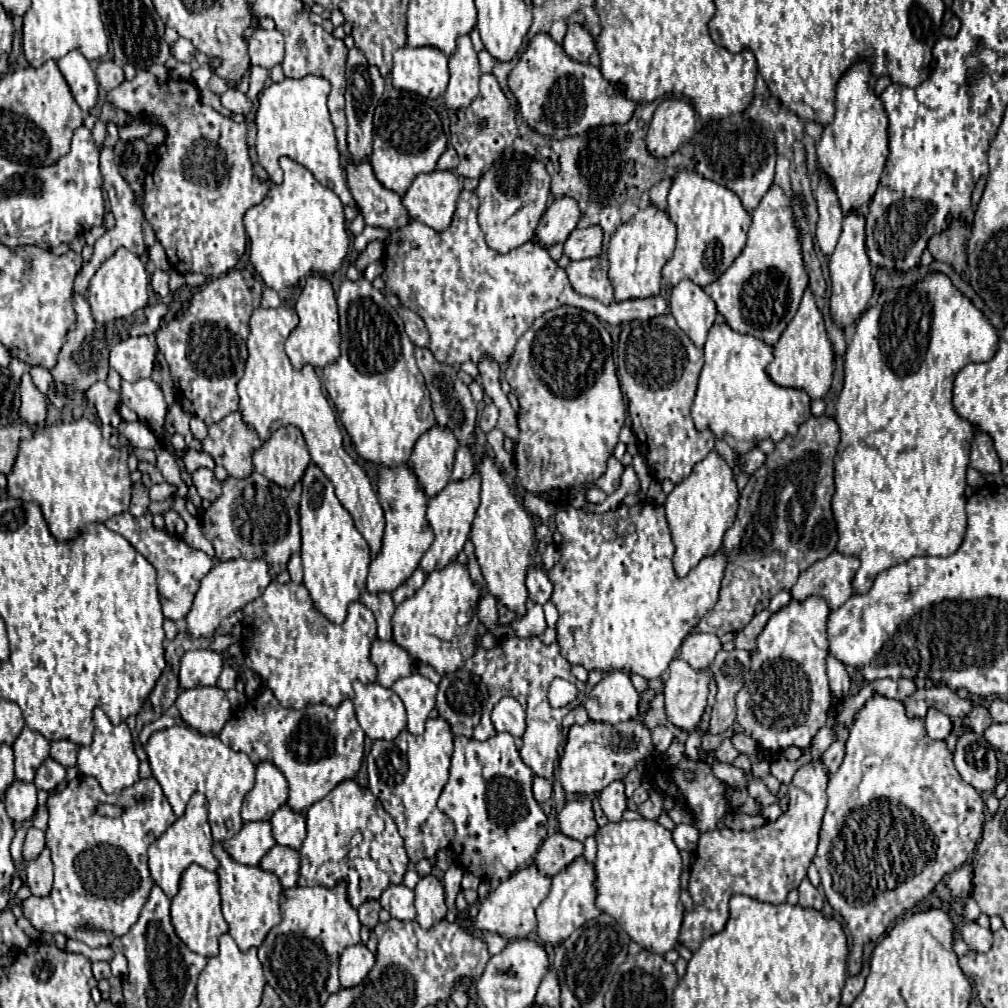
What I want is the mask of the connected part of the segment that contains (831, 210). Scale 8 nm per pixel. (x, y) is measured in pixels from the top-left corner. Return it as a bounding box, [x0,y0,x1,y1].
[816,176,844,258]

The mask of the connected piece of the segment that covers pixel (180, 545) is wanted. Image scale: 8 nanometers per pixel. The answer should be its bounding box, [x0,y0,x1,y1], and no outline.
[106,512,214,622]

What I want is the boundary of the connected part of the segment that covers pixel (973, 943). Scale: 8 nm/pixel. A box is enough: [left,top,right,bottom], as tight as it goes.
[960,922,992,952]

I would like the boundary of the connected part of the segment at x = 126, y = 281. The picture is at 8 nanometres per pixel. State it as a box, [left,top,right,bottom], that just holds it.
[88,248,150,324]

